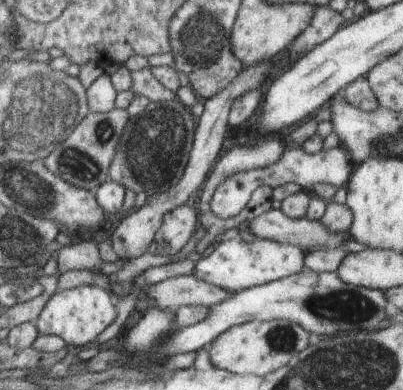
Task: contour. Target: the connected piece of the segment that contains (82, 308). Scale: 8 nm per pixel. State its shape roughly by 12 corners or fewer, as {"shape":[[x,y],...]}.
{"shape":[[52,289],[34,324],[68,345],[92,343],[114,319],[110,293]]}

